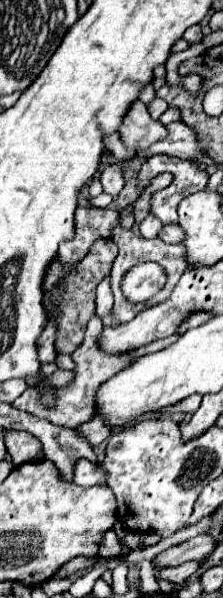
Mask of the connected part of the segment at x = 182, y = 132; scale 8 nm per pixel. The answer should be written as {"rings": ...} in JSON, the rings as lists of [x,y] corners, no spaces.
{"rings":[[[171,122],[165,126],[167,136],[159,142],[155,142],[151,148],[139,148],[137,156],[141,158],[151,158],[155,154],[167,154],[167,156],[177,156],[183,160],[193,160],[203,154],[199,154],[199,146],[195,144],[195,136],[191,136],[191,128],[185,128],[183,122]]]}

